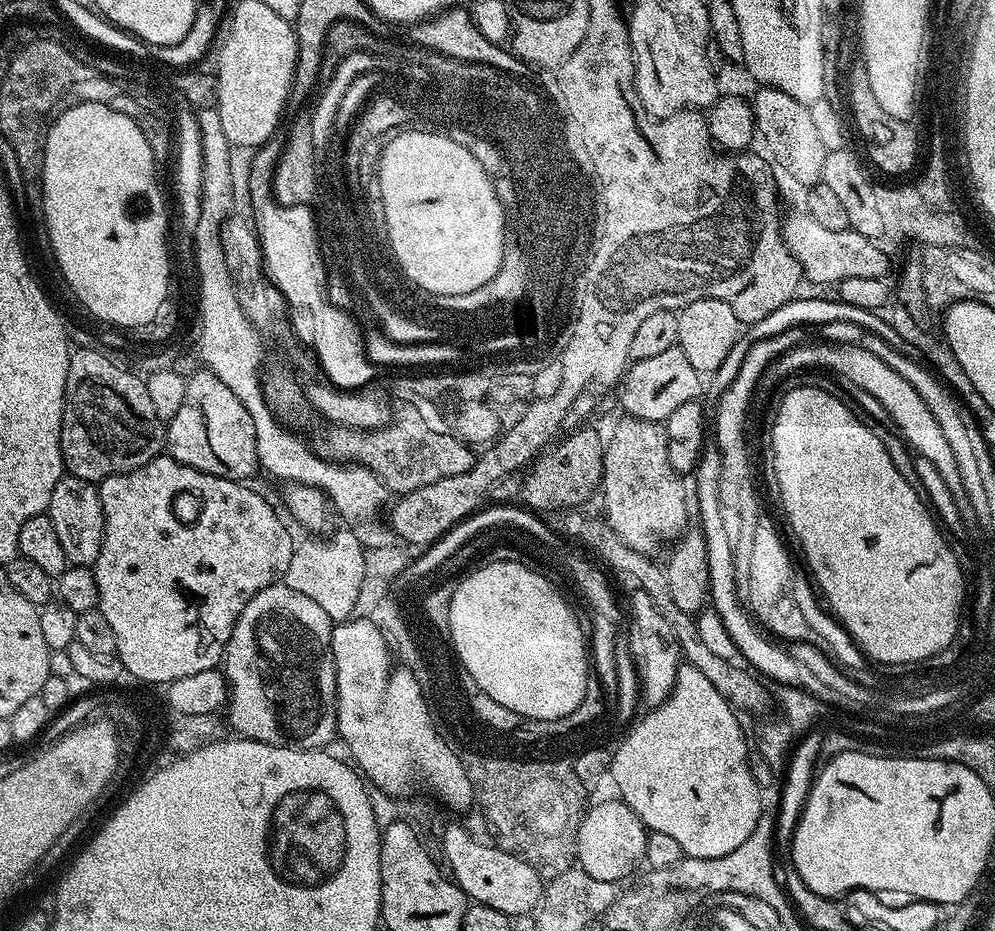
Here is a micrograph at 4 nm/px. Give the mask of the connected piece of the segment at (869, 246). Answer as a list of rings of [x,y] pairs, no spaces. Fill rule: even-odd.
[[[807,211],[792,212],[783,217],[782,231],[784,241],[800,264],[805,281],[812,284],[841,284],[846,278],[878,278],[885,279],[888,272],[888,256],[876,245],[875,239],[853,232],[851,228],[842,230],[826,230],[826,226],[814,222]]]

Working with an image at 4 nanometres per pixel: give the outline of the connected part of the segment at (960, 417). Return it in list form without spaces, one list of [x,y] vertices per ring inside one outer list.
[[[830,322],[821,325],[820,332],[823,334],[821,337],[829,343],[858,345],[864,350],[869,350],[870,354],[877,355],[877,357],[880,358],[882,362],[890,366],[892,370],[901,374],[902,378],[906,379],[906,382],[908,382],[914,390],[921,395],[922,400],[926,402],[930,412],[933,414],[934,418],[937,419],[938,424],[942,429],[942,434],[945,435],[946,442],[949,443],[950,450],[954,453],[955,461],[958,462],[958,468],[963,476],[964,482],[966,484],[972,484],[979,479],[974,450],[972,450],[970,437],[967,435],[967,429],[965,426],[965,415],[962,410],[961,414],[959,408],[956,406],[957,401],[955,400],[955,397],[930,370],[929,373],[918,363],[904,356],[902,354],[903,351],[890,347],[890,345],[885,343],[880,336],[874,335],[867,329],[858,326],[856,323]]]

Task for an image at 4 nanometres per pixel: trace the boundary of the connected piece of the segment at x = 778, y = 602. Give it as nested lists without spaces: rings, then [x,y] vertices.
[[[760,528],[756,531],[754,543],[749,550],[746,571],[746,590],[744,598],[751,615],[759,625],[769,633],[774,632],[777,639],[786,642],[804,642],[818,647],[824,655],[831,655],[830,645],[821,635],[808,625],[801,609],[796,606],[792,598],[792,583],[794,570],[787,550],[782,546],[778,534],[774,530]]]

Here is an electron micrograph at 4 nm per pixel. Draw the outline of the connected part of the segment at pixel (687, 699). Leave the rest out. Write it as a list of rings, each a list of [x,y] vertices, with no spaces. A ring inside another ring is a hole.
[[[687,662],[681,663],[678,674],[674,678],[674,682],[670,685],[668,697],[665,698],[664,704],[660,704],[653,710],[649,716],[644,716],[632,729],[628,732],[628,737],[619,741],[619,748],[613,755],[610,763],[612,769],[612,780],[616,783],[619,799],[630,806],[630,810],[634,810],[634,814],[644,823],[645,829],[661,832],[662,834],[671,834],[678,842],[678,846],[682,846],[685,857],[693,856],[694,858],[722,858],[726,854],[730,854],[734,850],[738,850],[738,846],[742,846],[742,842],[746,842],[746,838],[750,838],[754,826],[760,821],[760,792],[761,788],[754,782],[754,778],[750,774],[750,766],[748,758],[750,755],[750,744],[744,741],[744,732],[740,729],[740,724],[736,721],[737,713],[729,704],[728,700],[722,696],[714,688],[714,683],[698,670],[697,666]]]

